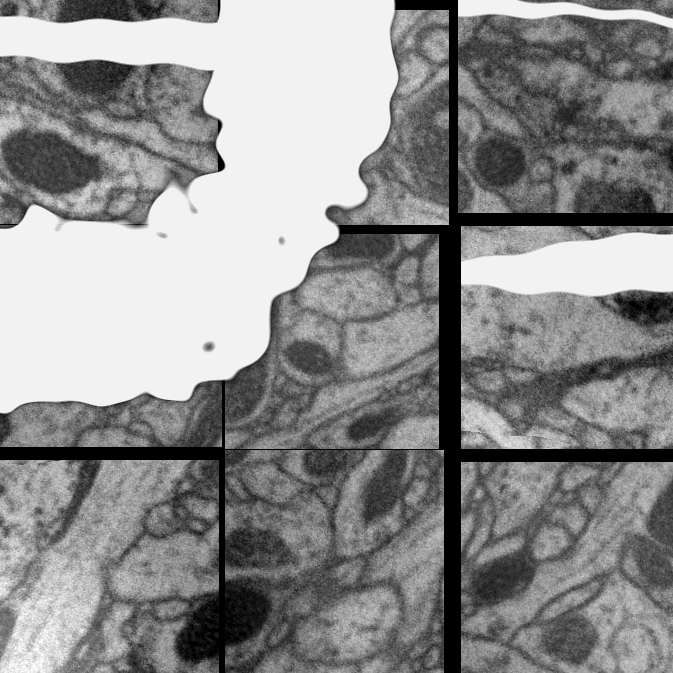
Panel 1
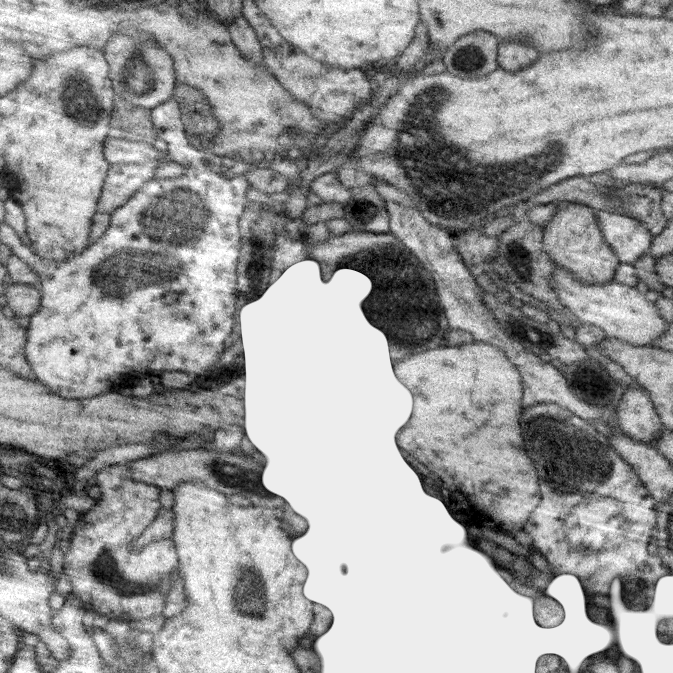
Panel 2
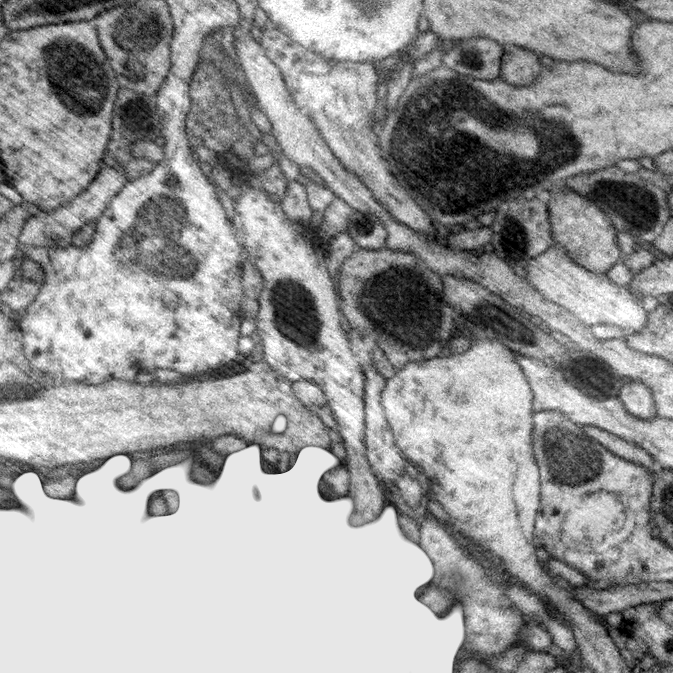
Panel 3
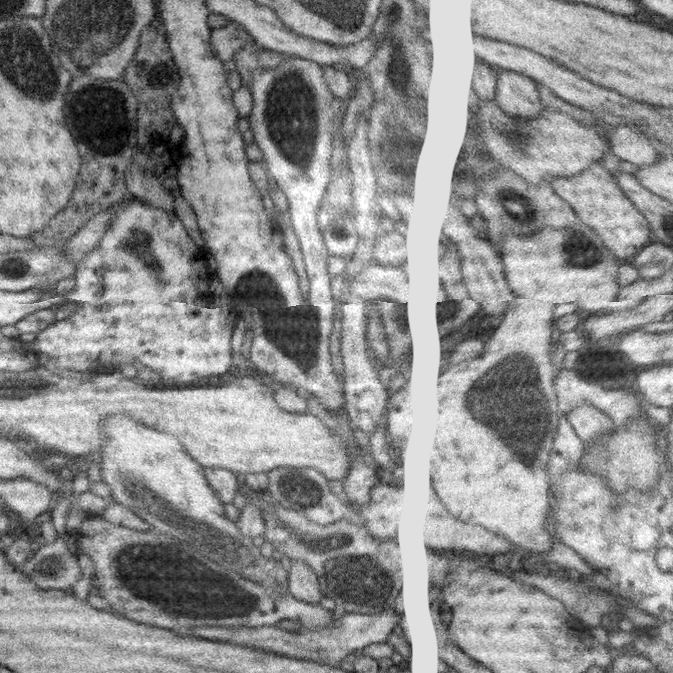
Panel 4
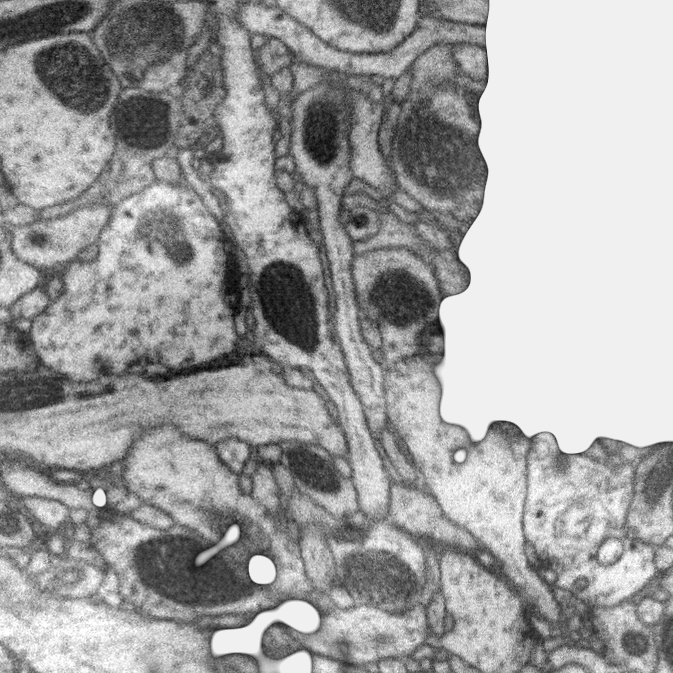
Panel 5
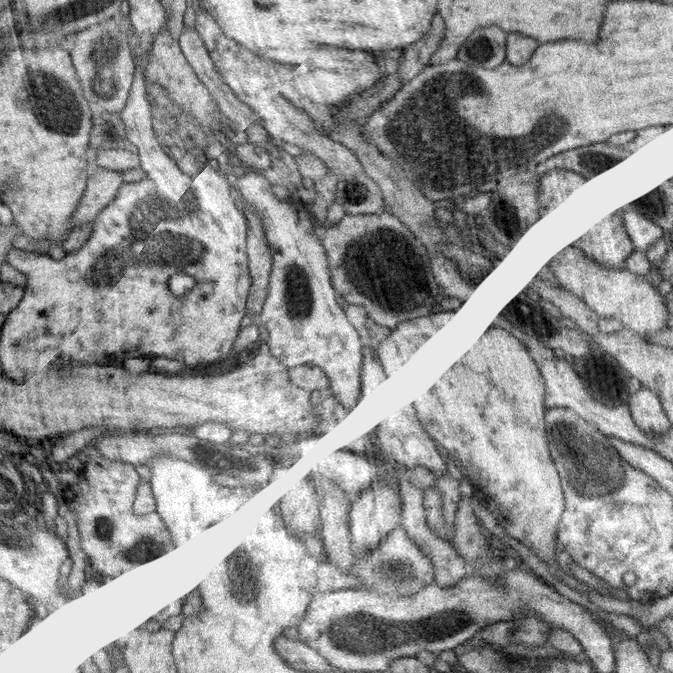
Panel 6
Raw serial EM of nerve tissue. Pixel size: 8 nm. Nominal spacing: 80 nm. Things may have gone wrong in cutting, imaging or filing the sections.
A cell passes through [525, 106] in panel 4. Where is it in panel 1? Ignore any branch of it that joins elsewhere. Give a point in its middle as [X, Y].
[437, 46]

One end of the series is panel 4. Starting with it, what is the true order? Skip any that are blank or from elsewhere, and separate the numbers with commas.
4, 5, 1, 3, 6, 2

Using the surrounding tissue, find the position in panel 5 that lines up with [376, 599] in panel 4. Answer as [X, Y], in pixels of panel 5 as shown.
[400, 603]

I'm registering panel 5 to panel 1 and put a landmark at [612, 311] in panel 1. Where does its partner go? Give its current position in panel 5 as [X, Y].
[523, 534]

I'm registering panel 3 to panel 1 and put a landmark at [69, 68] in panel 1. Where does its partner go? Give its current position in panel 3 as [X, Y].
[384, 291]

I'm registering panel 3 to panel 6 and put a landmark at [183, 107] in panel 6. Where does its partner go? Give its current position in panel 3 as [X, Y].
[225, 105]

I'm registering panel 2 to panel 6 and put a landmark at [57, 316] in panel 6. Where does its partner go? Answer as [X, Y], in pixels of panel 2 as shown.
[79, 318]

